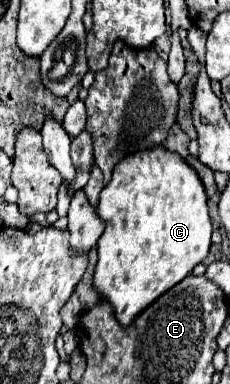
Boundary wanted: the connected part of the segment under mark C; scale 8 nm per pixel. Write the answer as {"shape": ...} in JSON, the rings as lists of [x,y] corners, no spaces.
{"shape":[[[165,146],[139,150],[119,160],[113,168],[111,182],[101,190],[97,212],[105,220],[105,232],[97,242],[99,260],[95,266],[93,286],[101,298],[111,302],[115,318],[123,326],[129,326],[133,318],[157,298],[157,294],[167,292],[189,276],[191,270],[209,254],[213,228],[205,186],[199,174],[177,152],[171,152]]]}

